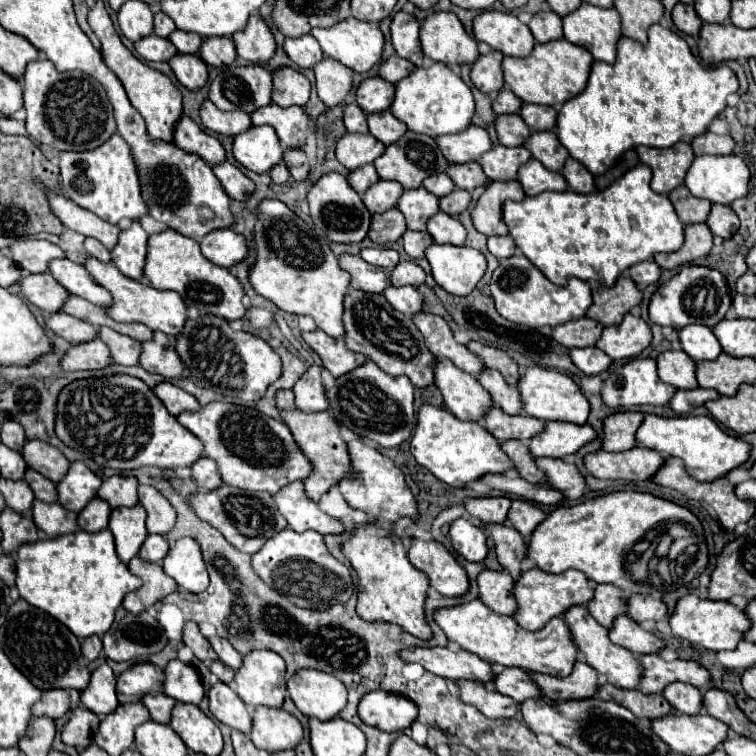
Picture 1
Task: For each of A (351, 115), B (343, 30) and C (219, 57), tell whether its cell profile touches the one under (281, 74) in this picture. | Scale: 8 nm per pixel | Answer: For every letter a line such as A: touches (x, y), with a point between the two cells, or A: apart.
A: apart
B: apart
C: apart

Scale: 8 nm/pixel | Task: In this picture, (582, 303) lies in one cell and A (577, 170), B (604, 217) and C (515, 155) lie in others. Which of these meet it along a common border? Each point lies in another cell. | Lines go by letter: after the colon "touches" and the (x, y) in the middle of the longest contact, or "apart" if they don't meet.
A: apart
B: touches (545, 275)
C: apart

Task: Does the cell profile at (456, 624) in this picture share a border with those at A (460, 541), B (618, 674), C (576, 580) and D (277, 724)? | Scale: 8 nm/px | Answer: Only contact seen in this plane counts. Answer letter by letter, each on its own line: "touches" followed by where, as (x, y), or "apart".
A: apart
B: touches (572, 636)
C: touches (537, 630)
D: apart

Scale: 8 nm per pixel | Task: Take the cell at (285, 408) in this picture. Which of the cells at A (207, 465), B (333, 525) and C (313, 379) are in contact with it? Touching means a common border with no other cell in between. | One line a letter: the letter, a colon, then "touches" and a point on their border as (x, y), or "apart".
A: apart
B: touches (307, 494)
C: touches (301, 408)

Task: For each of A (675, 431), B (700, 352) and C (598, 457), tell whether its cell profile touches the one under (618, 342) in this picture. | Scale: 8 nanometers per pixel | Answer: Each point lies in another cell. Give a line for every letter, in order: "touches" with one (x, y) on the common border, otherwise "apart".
A: apart
B: apart
C: apart

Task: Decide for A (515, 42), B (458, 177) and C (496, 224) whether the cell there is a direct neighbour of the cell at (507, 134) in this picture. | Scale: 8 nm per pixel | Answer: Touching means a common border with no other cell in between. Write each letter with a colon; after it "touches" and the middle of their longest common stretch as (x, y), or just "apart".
A: apart
B: apart
C: apart

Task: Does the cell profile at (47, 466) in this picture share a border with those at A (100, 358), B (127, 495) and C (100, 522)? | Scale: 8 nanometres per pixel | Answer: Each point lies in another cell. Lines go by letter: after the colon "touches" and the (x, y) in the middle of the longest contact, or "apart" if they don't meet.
A: apart
B: apart
C: apart

